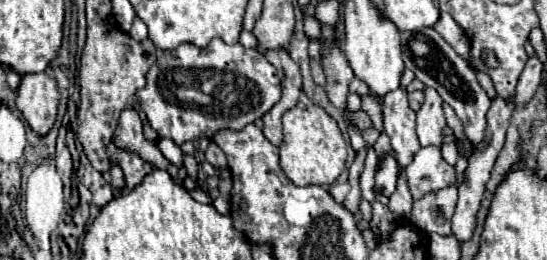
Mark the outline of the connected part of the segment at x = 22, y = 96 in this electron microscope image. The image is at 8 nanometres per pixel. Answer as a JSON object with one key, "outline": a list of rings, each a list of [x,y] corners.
{"outline":[[[41,72],[23,76],[19,92],[17,92],[17,108],[25,122],[37,136],[45,136],[55,124],[59,106],[59,90],[57,82]]]}

